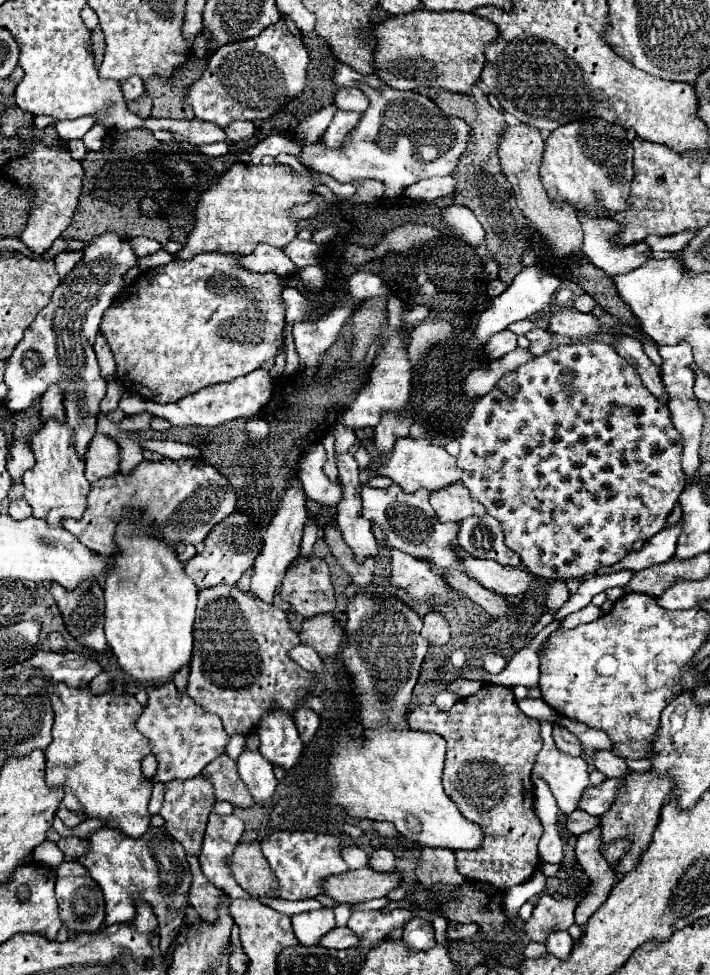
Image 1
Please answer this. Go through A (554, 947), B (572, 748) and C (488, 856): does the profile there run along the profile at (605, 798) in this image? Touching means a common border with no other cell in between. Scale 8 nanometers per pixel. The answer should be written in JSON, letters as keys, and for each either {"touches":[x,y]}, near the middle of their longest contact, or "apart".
{"A":"apart","B":"apart","C":"apart"}

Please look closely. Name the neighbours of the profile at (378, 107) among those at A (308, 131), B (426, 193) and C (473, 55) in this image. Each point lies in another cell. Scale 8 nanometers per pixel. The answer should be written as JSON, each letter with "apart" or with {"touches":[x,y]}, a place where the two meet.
{"A":{"touches":[311,143]},"B":{"touches":[426,178]},"C":{"touches":[399,89]}}

